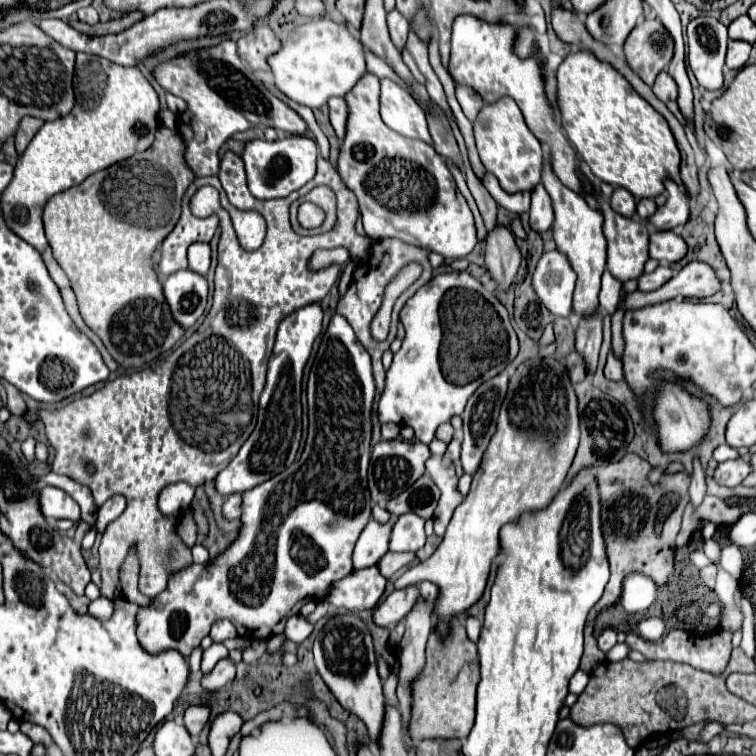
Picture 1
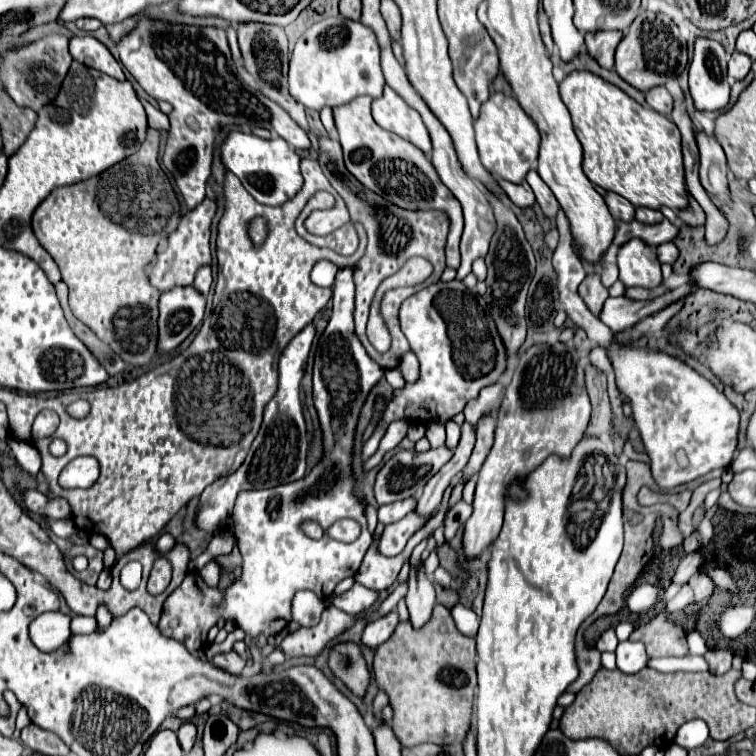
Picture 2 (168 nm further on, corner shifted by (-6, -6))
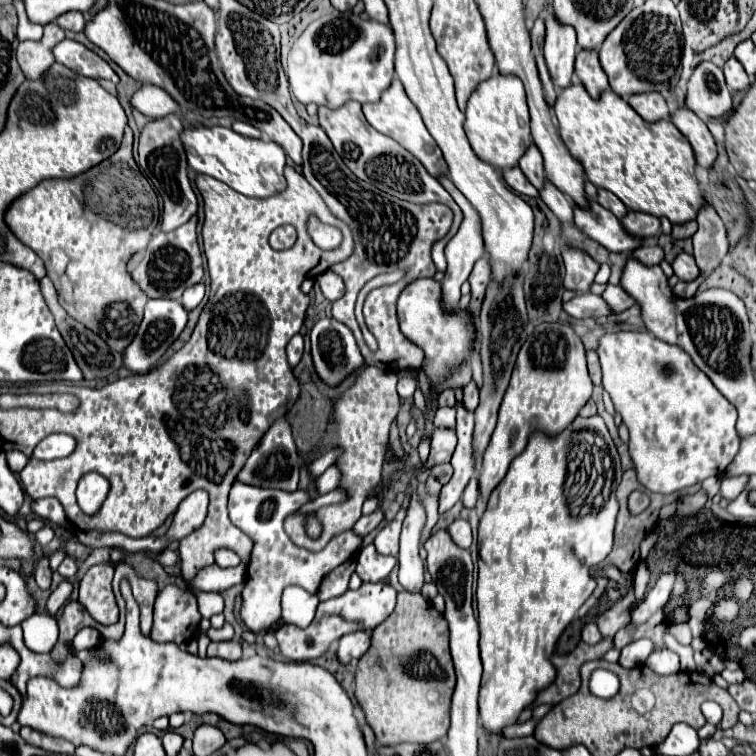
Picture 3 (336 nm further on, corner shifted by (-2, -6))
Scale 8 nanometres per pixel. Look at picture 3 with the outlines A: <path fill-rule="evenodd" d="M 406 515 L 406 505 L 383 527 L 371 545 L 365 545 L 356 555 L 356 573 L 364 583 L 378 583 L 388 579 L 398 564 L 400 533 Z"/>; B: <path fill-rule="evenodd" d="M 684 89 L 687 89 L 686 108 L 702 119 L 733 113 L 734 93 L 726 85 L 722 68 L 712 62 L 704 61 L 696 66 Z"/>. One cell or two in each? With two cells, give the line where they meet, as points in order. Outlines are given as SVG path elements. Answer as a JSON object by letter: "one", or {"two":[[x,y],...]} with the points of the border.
{"A":{"two":[[372,543],[381,554],[395,556]]},"B":"one"}

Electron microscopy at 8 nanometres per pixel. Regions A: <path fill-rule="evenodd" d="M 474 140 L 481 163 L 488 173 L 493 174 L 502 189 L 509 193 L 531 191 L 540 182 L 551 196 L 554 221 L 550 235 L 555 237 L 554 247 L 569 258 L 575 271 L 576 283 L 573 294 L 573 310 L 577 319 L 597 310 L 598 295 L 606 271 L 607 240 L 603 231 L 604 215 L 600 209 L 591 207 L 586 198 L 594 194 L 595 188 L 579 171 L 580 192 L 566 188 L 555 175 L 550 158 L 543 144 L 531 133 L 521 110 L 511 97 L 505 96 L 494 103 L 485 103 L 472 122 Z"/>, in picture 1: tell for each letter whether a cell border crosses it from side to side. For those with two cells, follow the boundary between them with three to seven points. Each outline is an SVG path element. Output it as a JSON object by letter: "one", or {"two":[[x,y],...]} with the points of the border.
{"A":{"two":[[546,152],[542,157],[541,181]]}}

